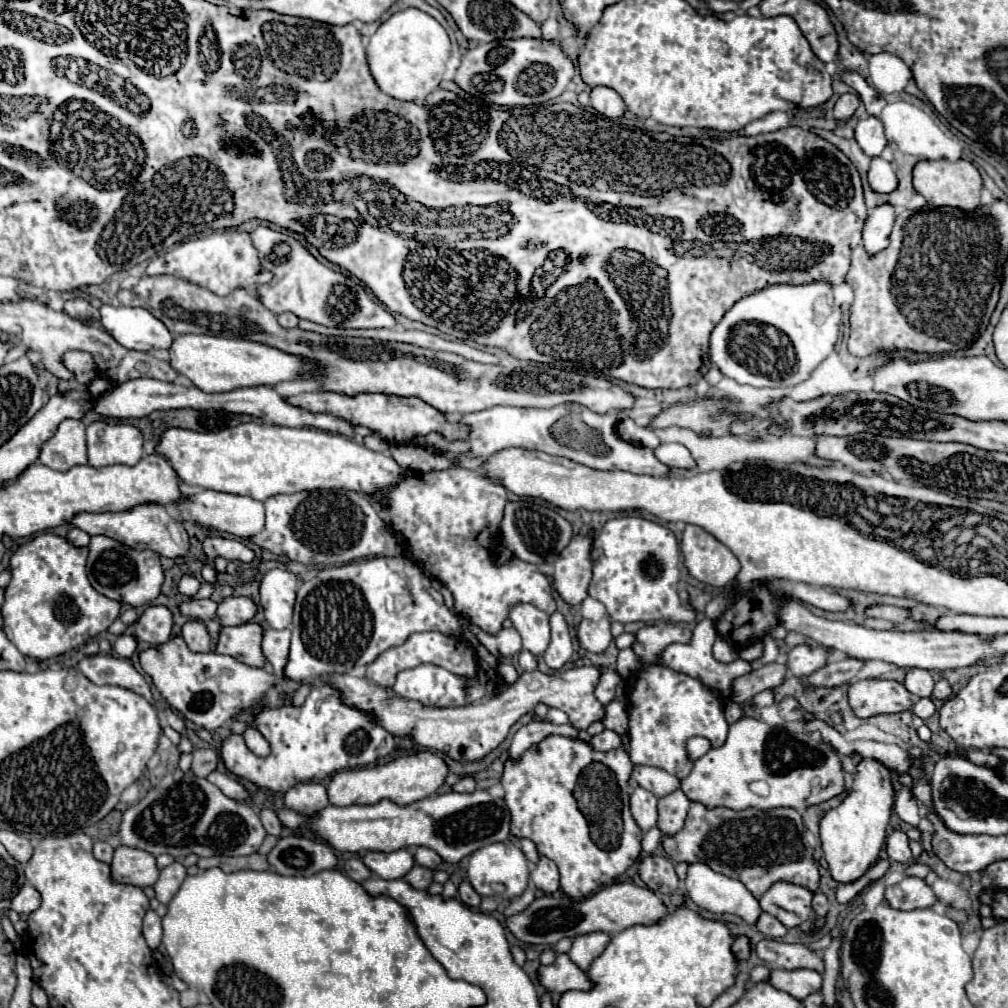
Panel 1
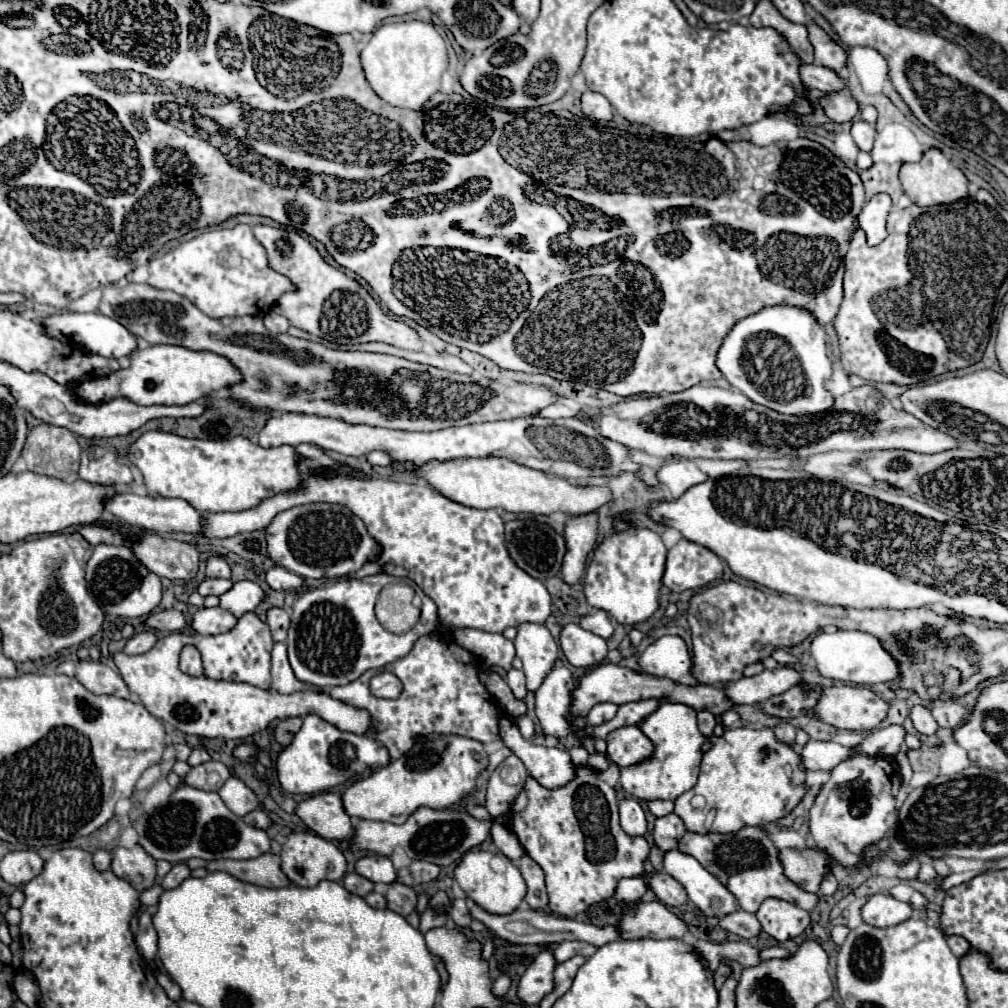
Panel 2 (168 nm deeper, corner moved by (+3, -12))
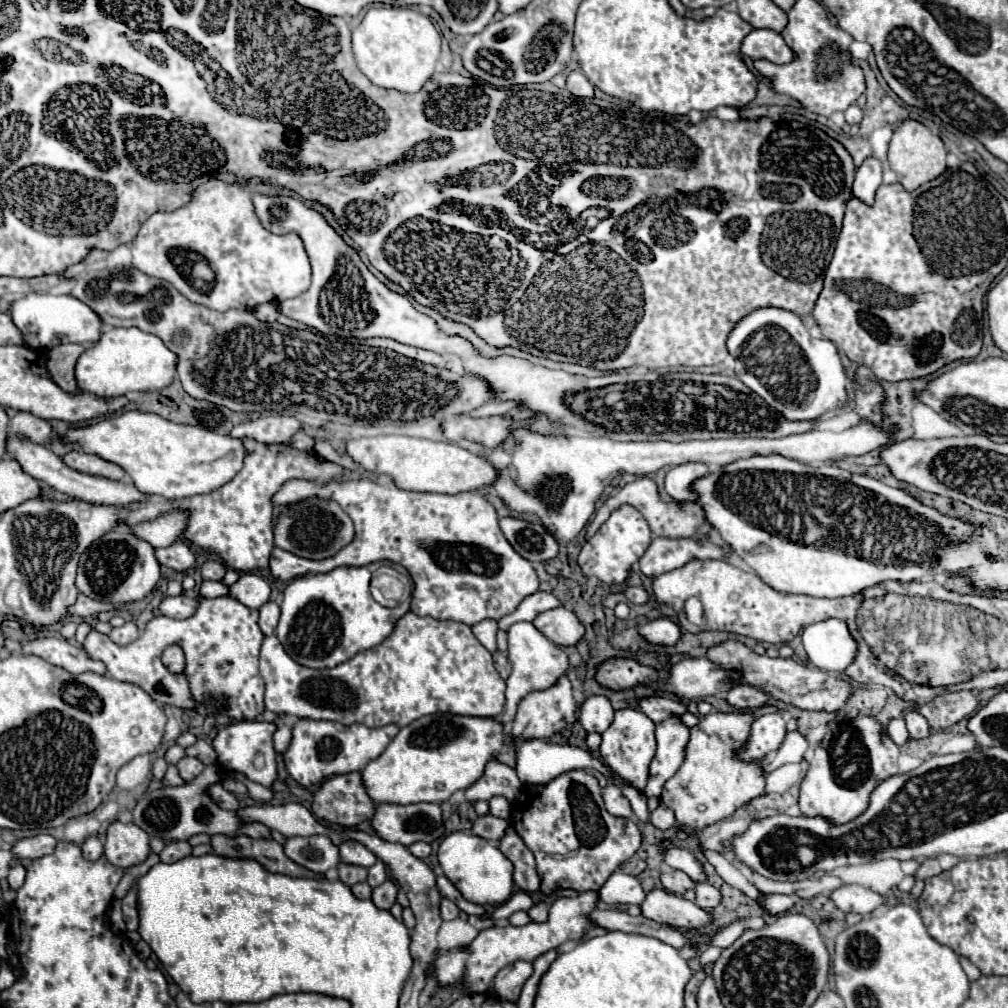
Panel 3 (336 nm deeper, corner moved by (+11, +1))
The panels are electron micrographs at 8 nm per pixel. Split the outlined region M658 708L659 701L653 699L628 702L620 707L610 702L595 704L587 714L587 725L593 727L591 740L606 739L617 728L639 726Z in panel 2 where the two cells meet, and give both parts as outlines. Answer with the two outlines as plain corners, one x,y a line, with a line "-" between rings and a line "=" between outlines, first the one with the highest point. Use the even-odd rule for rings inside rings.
653,699
639,700
622,704
616,711
616,717
612,720
593,727
591,740
606,739
608,734
617,728
624,726
639,726
642,721
646,720
650,713
659,708
659,701
=
610,702
595,704
587,714
587,725
591,727
600,726
612,720
612,718
616,717
618,707
617,704

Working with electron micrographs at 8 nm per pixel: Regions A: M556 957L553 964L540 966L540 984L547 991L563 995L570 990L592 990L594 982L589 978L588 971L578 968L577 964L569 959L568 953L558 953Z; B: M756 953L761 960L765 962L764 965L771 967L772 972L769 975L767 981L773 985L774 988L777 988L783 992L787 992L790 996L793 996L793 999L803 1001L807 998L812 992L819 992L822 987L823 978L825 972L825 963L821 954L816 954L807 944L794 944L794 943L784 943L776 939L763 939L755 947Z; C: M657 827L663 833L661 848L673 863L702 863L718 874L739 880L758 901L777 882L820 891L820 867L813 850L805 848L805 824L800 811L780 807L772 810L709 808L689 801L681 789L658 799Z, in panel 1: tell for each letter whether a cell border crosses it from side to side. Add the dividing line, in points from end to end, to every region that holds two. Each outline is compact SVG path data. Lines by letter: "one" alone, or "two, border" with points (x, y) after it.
A: one
B: two, border (772, 969), (775, 967), (787, 970), (808, 968), (815, 969), (822, 974)
C: two, border (690, 801), (687, 815), (680, 829), (674, 833), (663, 835)

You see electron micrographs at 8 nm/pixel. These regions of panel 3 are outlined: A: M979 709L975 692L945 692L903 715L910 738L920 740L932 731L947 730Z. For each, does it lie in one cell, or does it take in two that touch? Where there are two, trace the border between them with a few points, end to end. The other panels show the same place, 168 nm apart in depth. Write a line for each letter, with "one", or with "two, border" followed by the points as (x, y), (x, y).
A: two, border (916, 708), (926, 719), (932, 730)

